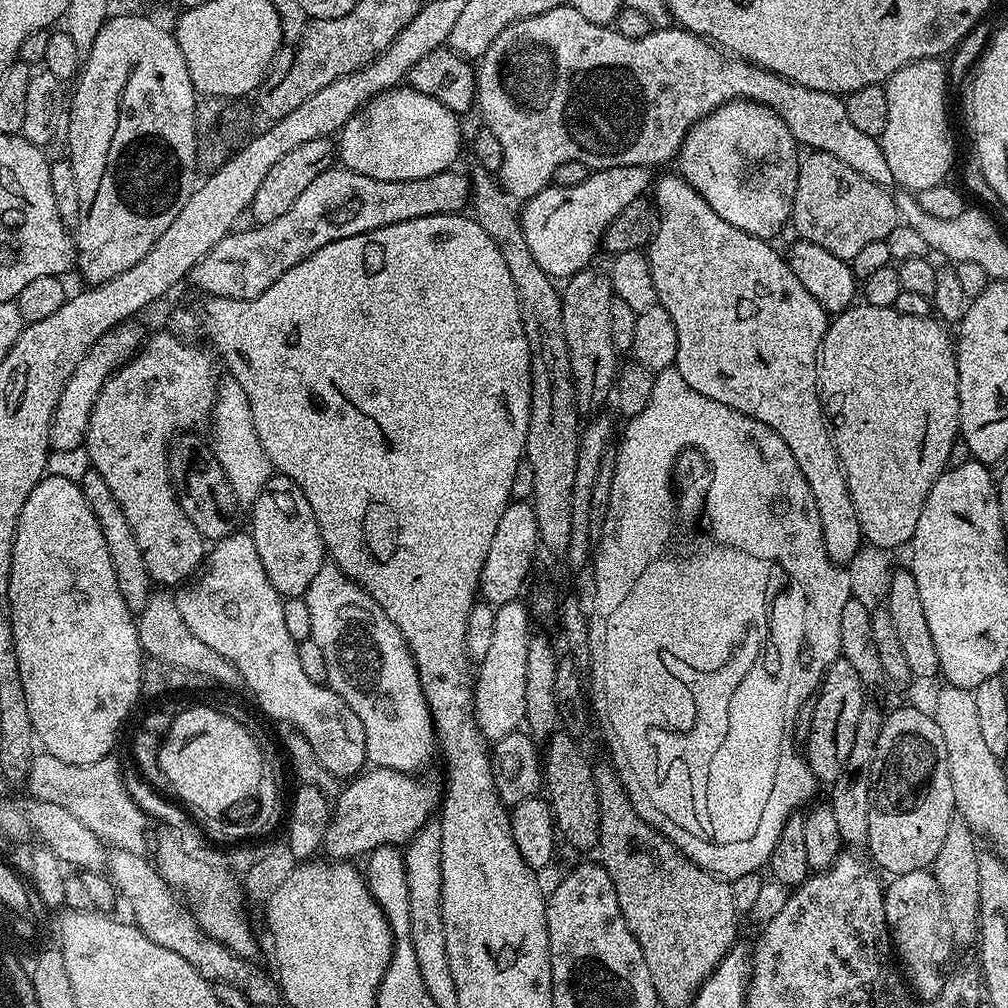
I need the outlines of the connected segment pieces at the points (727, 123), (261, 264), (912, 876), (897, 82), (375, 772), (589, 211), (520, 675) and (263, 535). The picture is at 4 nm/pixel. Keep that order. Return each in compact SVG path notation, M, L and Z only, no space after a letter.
M732 100L715 108L710 115L703 117L686 134L684 144L675 157L679 175L686 183L694 186L702 198L730 226L738 226L738 230L746 230L746 234L754 234L758 238L771 241L772 236L779 237L792 219L794 194L798 186L798 170L801 153L786 122L770 106L760 104L756 100Z
M333 166L327 168L302 194L298 194L298 199L294 201L294 206L282 214L282 218L274 218L274 222L256 224L248 228L245 232L233 230L228 233L198 266L194 266L190 280L201 288L201 293L209 296L221 296L222 298L234 298L235 300L253 300L262 294L290 266L298 266L314 250L326 246L330 242L338 242L338 238L350 238L354 234L366 234L370 230L378 230L382 226L390 226L398 222L406 222L414 218L423 216L447 216L449 214L460 214L465 211L470 200L470 188L460 176L453 174L441 174L430 178L418 178L417 180L403 180L402 182L390 182L389 180L379 180L378 178L366 178L366 174L358 174L354 170L343 166Z
M927 869L908 871L893 877L890 882L885 887L884 905L899 969L913 995L922 1002L931 1002L944 985L946 978L941 969L954 949L954 937L945 918L941 888Z
M940 58L916 60L886 81L886 130L878 139L893 181L913 194L945 183L956 160L956 144L948 125L948 72L944 63Z
M372 766L349 779L331 805L323 851L331 859L351 861L374 848L407 845L433 819L442 799L441 785L422 777Z
M602 168L578 182L578 186L549 186L523 201L519 209L520 226L522 234L526 234L530 254L534 254L534 262L542 266L547 276L560 282L589 267L596 248L598 252L601 247L606 226L630 202L641 199L647 188L649 191L654 180L652 175L647 168Z
M517 598L505 604L495 605L494 614L494 635L490 646L486 650L486 658L478 661L478 668L474 676L474 687L472 689L472 713L476 715L478 730L489 742L495 742L506 738L506 734L517 731L524 724L526 714L526 658L530 650L530 642L534 635L533 617L530 615L530 608L523 599Z
M273 474L266 486L262 486L258 498L251 501L250 508L250 534L254 538L254 546L258 546L258 558L262 558L262 567L266 569L266 578L270 578L270 586L274 586L282 597L303 597L310 582L314 582L314 574L318 574L326 562L320 527L314 518L314 510L310 510L310 502L306 502L306 494L302 494L298 482L289 476Z

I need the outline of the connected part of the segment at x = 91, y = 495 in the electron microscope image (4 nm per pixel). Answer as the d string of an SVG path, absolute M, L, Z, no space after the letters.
M89 470L78 483L90 510L94 510L94 518L98 518L102 538L106 538L106 550L110 550L110 562L114 562L114 578L118 578L122 602L126 602L133 614L138 614L152 597L154 581L146 570L146 562L142 562L142 550L138 550L138 542L134 542L134 530L130 530L130 522L126 522L126 514L122 514L122 506L118 506L114 494L110 494L110 486L106 486L102 474Z

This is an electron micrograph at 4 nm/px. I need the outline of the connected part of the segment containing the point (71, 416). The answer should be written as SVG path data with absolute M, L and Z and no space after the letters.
M132 322L117 324L106 334L102 334L102 338L98 338L98 342L94 342L91 350L84 355L82 362L78 362L78 370L70 374L50 426L48 443L55 451L74 450L85 443L90 414L94 410L94 402L102 386L112 377L116 369L128 363L140 350L142 335L140 336L139 330L134 325Z

